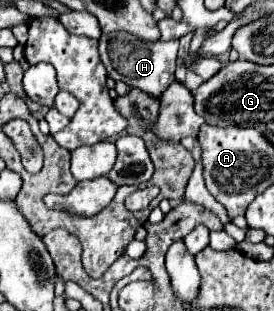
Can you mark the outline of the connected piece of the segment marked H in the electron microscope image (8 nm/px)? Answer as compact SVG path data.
M123 32L99 38L99 54L101 62L107 68L107 74L113 80L123 80L127 86L141 88L143 92L155 98L159 98L161 92L165 92L165 88L175 80L173 72L175 72L177 48L179 40L169 40L169 42L159 40L159 44L141 44L141 40Z

